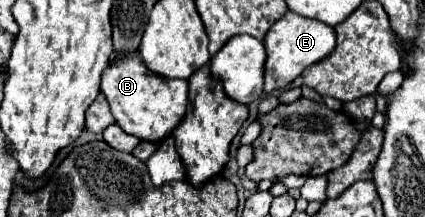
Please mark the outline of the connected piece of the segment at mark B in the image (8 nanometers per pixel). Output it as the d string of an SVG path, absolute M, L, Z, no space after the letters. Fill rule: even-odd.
M133 51L129 59L117 59L117 55L107 63L101 79L101 91L111 105L111 113L117 125L143 141L163 141L173 133L187 109L187 81L185 79L165 79L163 75L145 69L139 51Z

